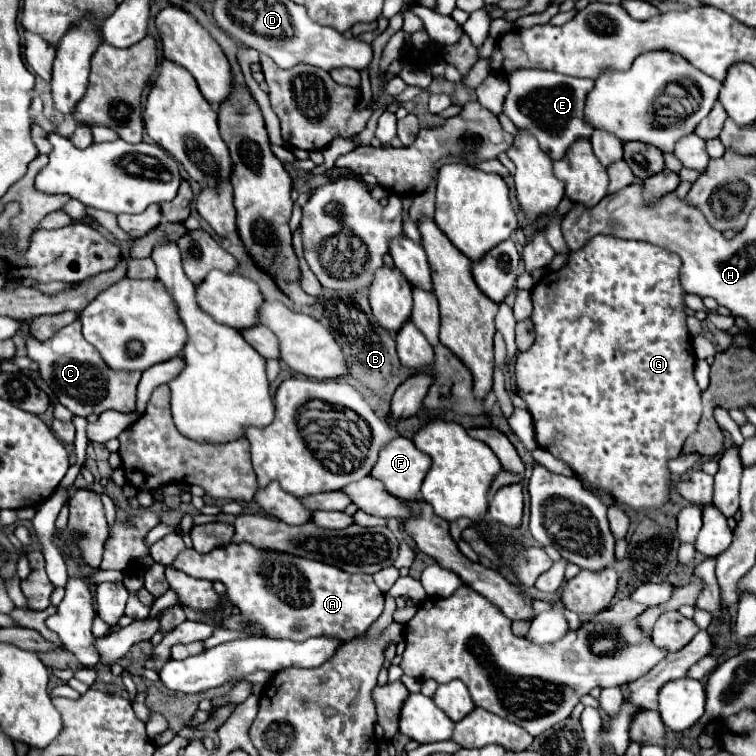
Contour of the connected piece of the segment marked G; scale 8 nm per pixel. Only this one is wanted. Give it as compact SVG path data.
M594 236L582 250L570 252L566 266L562 266L556 272L548 272L532 290L532 322L536 328L536 342L530 346L530 350L520 352L516 358L516 384L520 386L520 396L528 404L528 410L532 414L534 426L536 426L536 440L538 444L554 454L558 460L566 462L576 476L580 476L584 482L612 494L612 498L618 504L628 504L632 508L660 508L668 502L670 494L670 472L666 468L668 460L678 458L684 440L696 430L696 424L702 414L702 402L700 402L700 388L694 380L694 352L692 352L692 338L686 328L686 312L684 312L684 292L678 280L680 272L680 256L660 248L652 246L648 242L636 242L636 240L618 240L614 236Z

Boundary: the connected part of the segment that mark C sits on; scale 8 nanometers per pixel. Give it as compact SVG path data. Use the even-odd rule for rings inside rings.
M80 320L64 326L46 342L38 342L34 336L30 336L26 346L28 358L40 364L42 378L58 396L60 404L64 404L74 416L86 418L106 410L132 412L132 408L136 408L136 384L140 382L142 372L112 372L112 368L104 366L96 348L84 340Z

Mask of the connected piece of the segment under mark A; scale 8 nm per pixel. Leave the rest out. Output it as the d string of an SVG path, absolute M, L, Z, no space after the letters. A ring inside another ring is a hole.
M230 544L224 548L216 548L208 554L198 554L196 550L184 550L176 556L176 560L170 566L192 578L220 580L222 584L226 584L228 588L226 598L240 608L240 614L244 618L264 626L268 638L288 638L288 640L302 642L312 636L336 636L346 642L346 640L352 640L354 636L362 636L384 610L384 594L380 592L372 576L348 574L348 572L342 572L340 568L320 564L316 560L294 558L282 552L256 550L250 544Z

